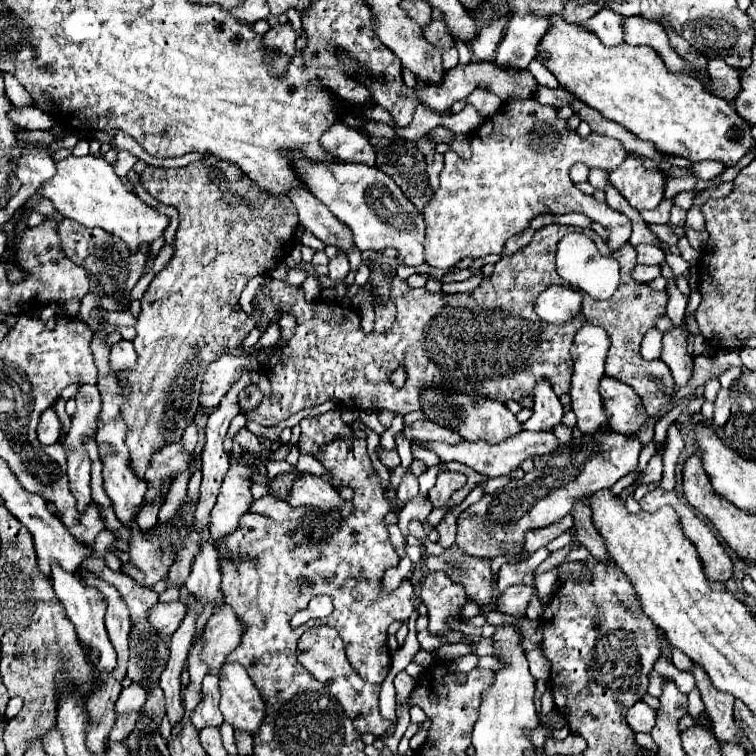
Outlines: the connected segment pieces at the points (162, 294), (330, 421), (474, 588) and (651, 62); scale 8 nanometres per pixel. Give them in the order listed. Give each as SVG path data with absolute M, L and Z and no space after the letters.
M230 162L224 164L200 164L174 170L150 170L142 178L142 186L162 204L170 204L180 212L180 226L176 232L176 252L172 262L152 280L148 292L142 298L142 312L136 322L138 336L134 338L134 350L138 354L136 370L122 370L124 382L128 382L128 398L120 406L120 414L126 422L126 446L130 450L130 466L138 478L144 480L148 462L156 450L162 450L168 442L180 442L186 426L200 410L200 374L226 352L240 348L256 320L238 308L238 298L248 280L258 274L276 270L294 248L292 232L296 232L298 214L296 206L288 198L276 198L266 190L260 190L250 178Z
M330 410L324 416L316 418L304 418L302 420L302 436L300 436L300 452L316 456L320 452L320 446L324 442L330 442L334 438L352 438L352 428L342 422L340 410Z
M454 546L446 548L438 558L428 556L424 564L430 572L444 572L448 578L464 586L466 595L480 605L489 604L493 597L490 582L490 560L488 558L472 558L464 554L464 550L456 550Z
M552 16L550 28L538 44L538 60L556 76L560 86L564 86L576 98L580 98L606 118L622 124L636 138L654 142L656 148L664 154L684 156L690 162L720 160L726 166L734 166L754 144L748 122L744 122L736 114L730 102L708 94L708 90L704 90L704 86L700 86L700 82L690 74L672 74L664 66L664 60L650 46L628 46L626 42L622 42L610 48L604 46L596 38L596 34L592 34L584 26L566 22L560 16Z

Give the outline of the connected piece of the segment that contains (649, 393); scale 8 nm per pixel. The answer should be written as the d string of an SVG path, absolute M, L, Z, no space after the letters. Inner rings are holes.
M624 244L618 252L612 254L618 262L620 262L620 284L618 290L612 298L608 300L592 300L590 296L584 296L584 316L588 322L602 326L610 340L610 352L606 358L606 376L616 378L620 382L626 382L628 386L632 386L636 390L636 394L640 392L646 408L650 408L650 416L658 414L658 410L668 404L674 398L674 382L672 382L672 374L668 370L668 366L662 360L654 360L654 362L646 362L640 356L640 342L646 334L648 328L654 326L654 320L658 316L662 316L666 312L666 292L658 292L652 290L648 284L638 284L632 280L630 270L636 266L636 250L630 244ZM654 378L660 382L654 382Z

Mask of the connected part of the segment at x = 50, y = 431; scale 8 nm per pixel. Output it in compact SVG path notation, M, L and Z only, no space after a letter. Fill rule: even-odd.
M50 408L48 412L42 414L40 424L38 424L38 440L44 444L54 444L60 438L60 422L56 416L56 410Z

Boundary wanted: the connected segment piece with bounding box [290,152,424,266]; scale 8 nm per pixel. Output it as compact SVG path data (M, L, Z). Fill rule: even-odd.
M302 152L290 156L292 168L300 182L306 184L314 198L320 198L340 222L344 222L354 236L358 250L384 250L396 248L406 266L424 264L424 216L402 194L390 176L364 164L346 162L312 162Z

